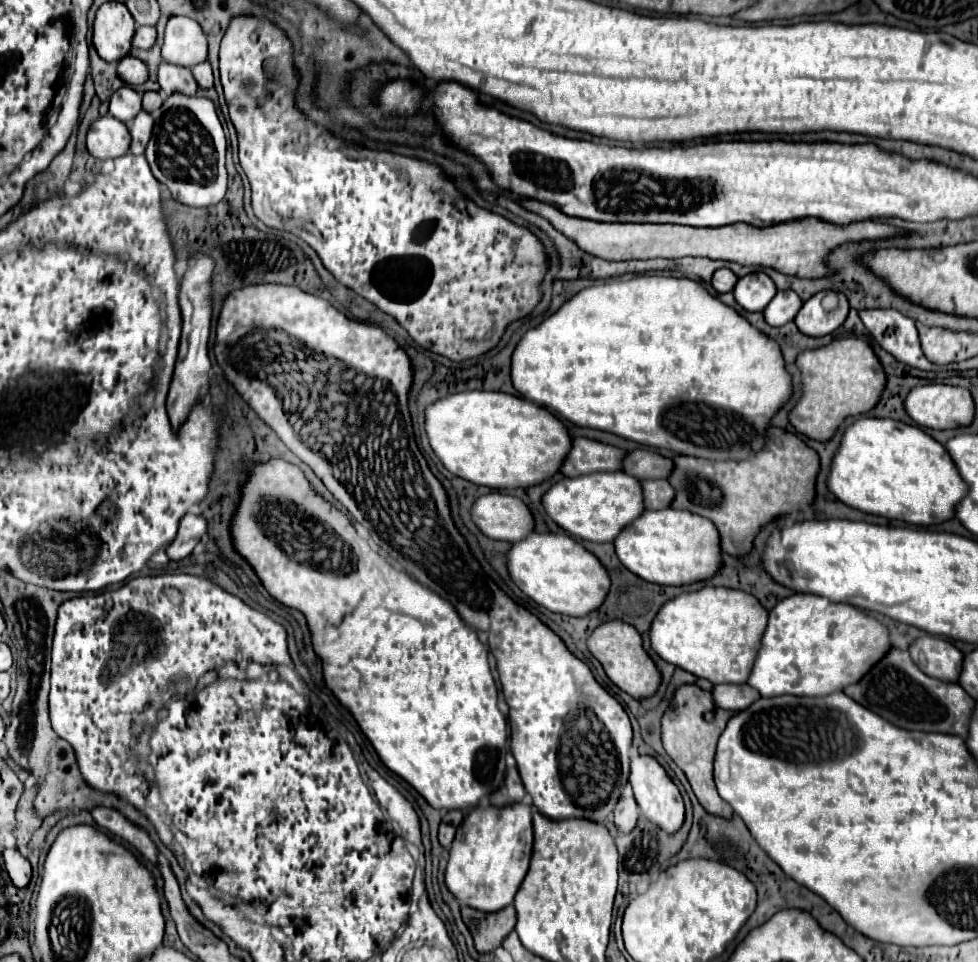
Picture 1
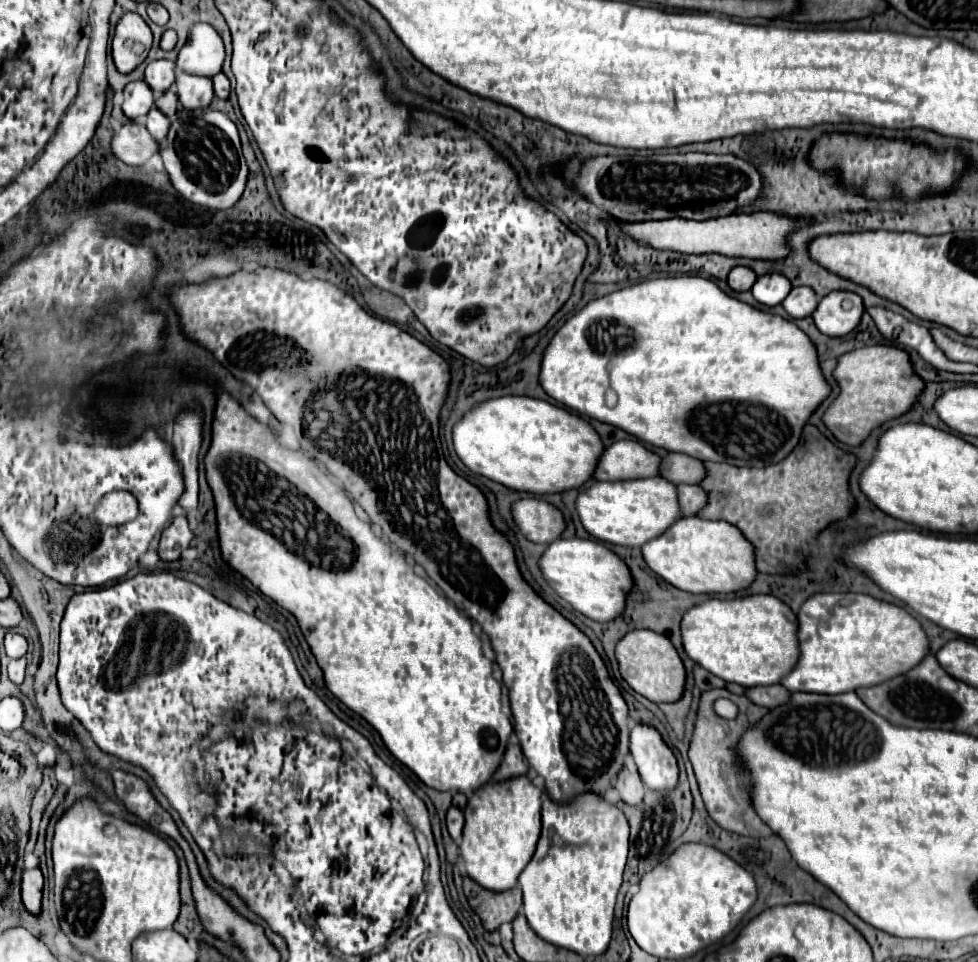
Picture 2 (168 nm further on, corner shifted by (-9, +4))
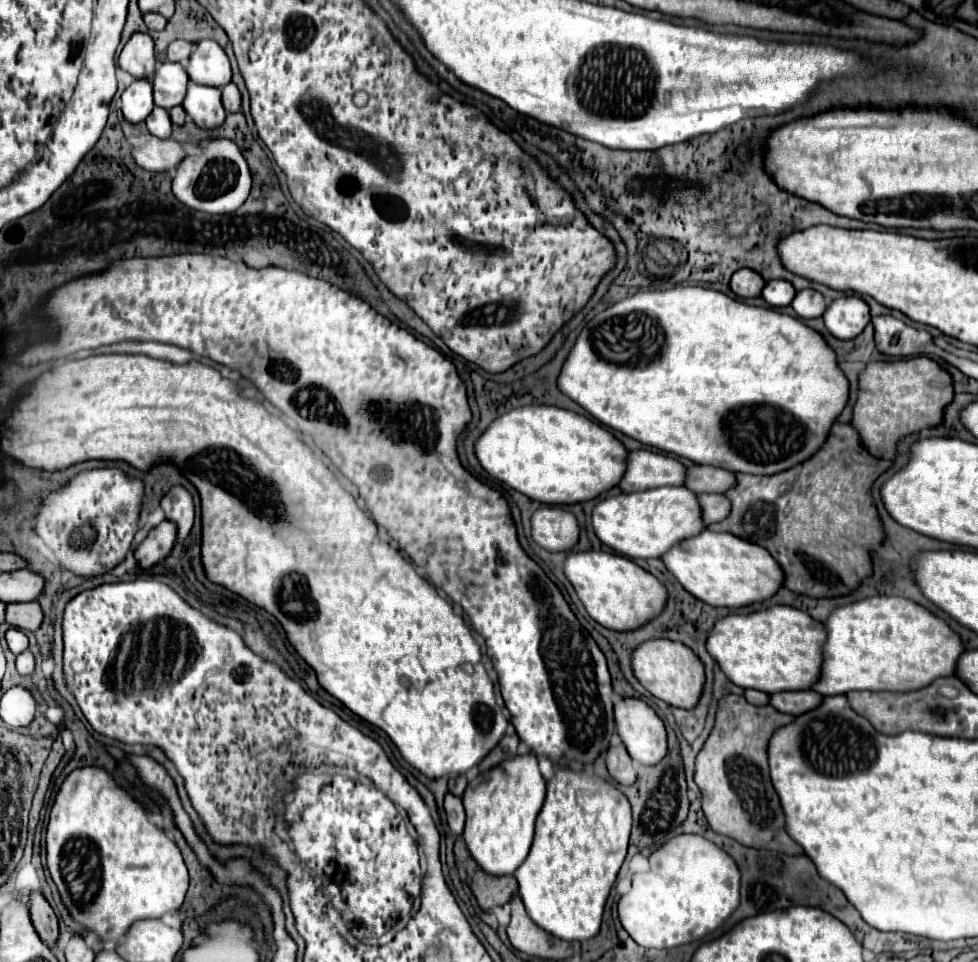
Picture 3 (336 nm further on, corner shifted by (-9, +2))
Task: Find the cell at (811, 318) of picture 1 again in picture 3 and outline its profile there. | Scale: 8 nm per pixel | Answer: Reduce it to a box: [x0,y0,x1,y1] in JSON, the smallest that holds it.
[822,296,870,340]

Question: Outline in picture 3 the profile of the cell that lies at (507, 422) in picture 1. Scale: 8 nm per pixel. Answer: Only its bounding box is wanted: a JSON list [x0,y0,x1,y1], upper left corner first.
[474,406,628,504]

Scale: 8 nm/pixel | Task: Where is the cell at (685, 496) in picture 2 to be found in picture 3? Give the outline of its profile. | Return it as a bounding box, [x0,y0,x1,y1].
[698,494,730,524]

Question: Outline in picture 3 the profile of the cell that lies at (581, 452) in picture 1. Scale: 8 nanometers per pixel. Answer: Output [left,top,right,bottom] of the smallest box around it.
[620,450,686,492]

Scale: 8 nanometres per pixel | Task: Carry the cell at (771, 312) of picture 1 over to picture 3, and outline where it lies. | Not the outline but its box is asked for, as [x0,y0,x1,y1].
[792,290,826,318]

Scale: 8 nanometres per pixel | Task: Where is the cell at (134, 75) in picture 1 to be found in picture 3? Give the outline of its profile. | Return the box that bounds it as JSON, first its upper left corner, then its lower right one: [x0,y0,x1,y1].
[154,62,188,108]

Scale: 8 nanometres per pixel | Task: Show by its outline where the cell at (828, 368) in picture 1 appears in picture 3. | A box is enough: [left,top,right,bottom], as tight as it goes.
[852,356,954,460]

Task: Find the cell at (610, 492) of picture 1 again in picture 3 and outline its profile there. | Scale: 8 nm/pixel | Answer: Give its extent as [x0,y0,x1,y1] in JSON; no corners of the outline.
[592,486,706,558]

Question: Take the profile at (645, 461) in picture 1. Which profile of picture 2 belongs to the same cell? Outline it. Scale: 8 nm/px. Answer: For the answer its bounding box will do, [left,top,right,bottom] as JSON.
[660,452,704,484]

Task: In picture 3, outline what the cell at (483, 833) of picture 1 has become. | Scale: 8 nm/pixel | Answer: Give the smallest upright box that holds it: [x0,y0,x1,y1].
[462,752,546,874]

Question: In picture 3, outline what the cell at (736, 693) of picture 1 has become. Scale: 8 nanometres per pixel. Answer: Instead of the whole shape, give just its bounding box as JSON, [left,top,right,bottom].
[770,690,824,716]

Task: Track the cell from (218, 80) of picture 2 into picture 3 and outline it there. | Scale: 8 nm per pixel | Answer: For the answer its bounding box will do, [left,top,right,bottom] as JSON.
[222,82,242,112]

